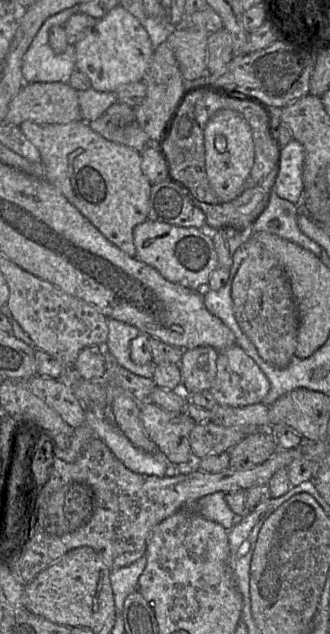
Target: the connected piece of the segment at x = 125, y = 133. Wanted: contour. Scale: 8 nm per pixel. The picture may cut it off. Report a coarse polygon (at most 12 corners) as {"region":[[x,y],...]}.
{"region":[[104,113],[89,127],[105,139],[142,152],[151,145],[135,121],[112,124]]}

